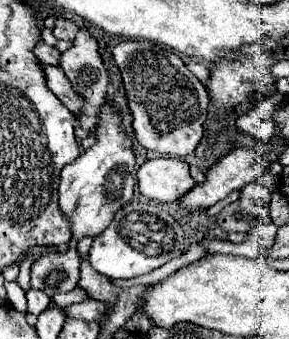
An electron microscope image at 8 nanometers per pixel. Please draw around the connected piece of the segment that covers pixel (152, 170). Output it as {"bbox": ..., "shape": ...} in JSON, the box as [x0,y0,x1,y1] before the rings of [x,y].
{"bbox":[137,157,195,201],"shape":[[[155,157],[137,169],[137,185],[141,195],[157,201],[177,201],[195,187],[189,175],[189,163],[177,157]]]}

